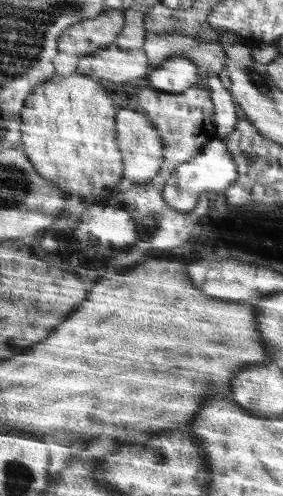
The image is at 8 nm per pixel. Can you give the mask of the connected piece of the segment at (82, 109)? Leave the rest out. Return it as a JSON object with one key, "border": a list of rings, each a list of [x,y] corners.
{"border":[[[88,75],[82,77],[56,77],[35,91],[23,111],[24,152],[30,155],[40,175],[59,183],[64,191],[80,201],[100,202],[116,194],[122,187],[122,156],[114,131],[114,103],[108,91]]]}

